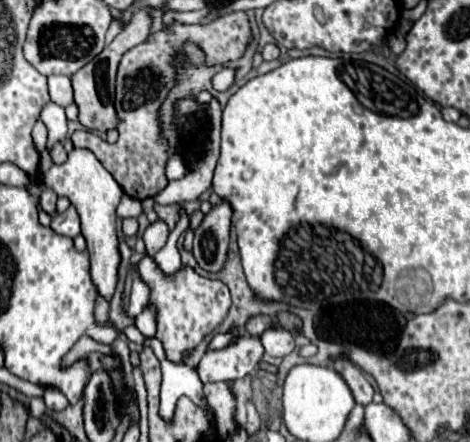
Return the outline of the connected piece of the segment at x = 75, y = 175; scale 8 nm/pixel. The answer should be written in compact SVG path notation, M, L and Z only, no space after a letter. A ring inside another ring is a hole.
M72 149L64 163L52 165L46 171L44 183L58 195L68 197L70 203L76 207L82 221L82 235L88 243L92 281L98 293L110 299L116 287L116 271L120 263L118 237L116 237L116 207L124 195L122 187L116 183L110 171L106 171L106 167L96 159L96 155L90 149Z

